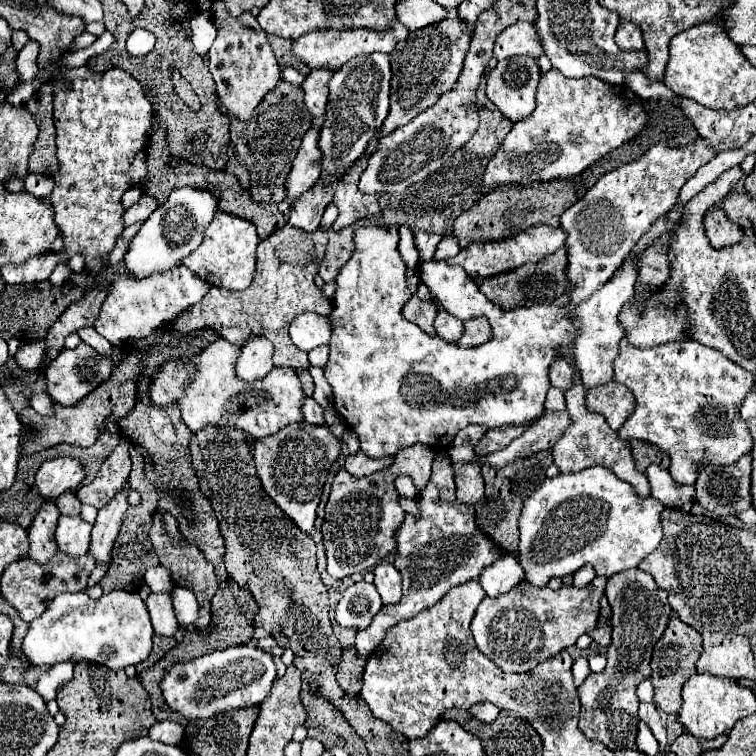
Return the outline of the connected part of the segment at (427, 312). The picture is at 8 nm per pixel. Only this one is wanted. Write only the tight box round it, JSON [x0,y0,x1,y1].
[403,294,437,336]

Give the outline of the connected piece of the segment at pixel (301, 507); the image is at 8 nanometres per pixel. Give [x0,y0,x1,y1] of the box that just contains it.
[255,422,341,532]

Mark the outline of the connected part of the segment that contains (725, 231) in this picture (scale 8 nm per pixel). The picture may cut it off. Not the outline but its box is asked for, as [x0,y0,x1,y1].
[705,208,743,248]

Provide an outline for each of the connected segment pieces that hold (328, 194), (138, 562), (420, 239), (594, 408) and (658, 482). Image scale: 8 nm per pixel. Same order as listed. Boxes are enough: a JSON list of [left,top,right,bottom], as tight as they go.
[[289,180,333,232],[99,448,159,594],[413,230,441,262],[585,380,633,432],[645,464,695,508]]

